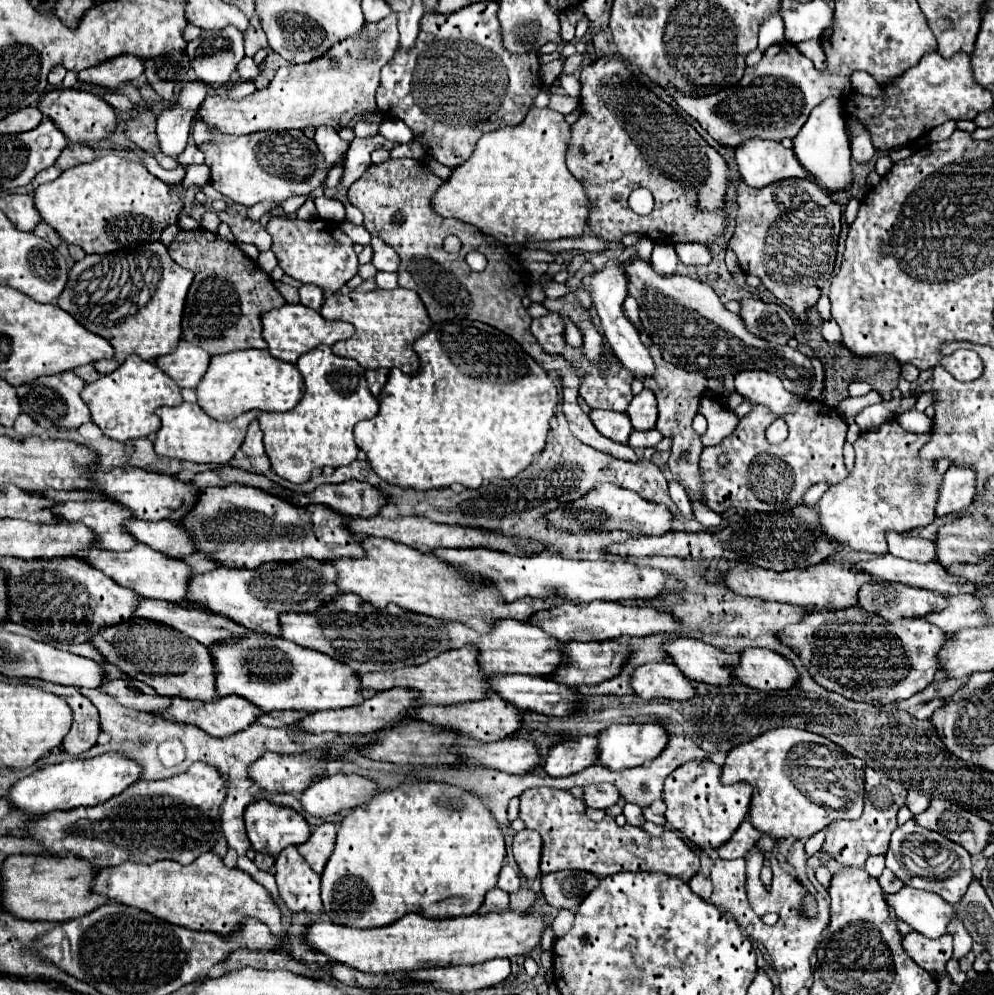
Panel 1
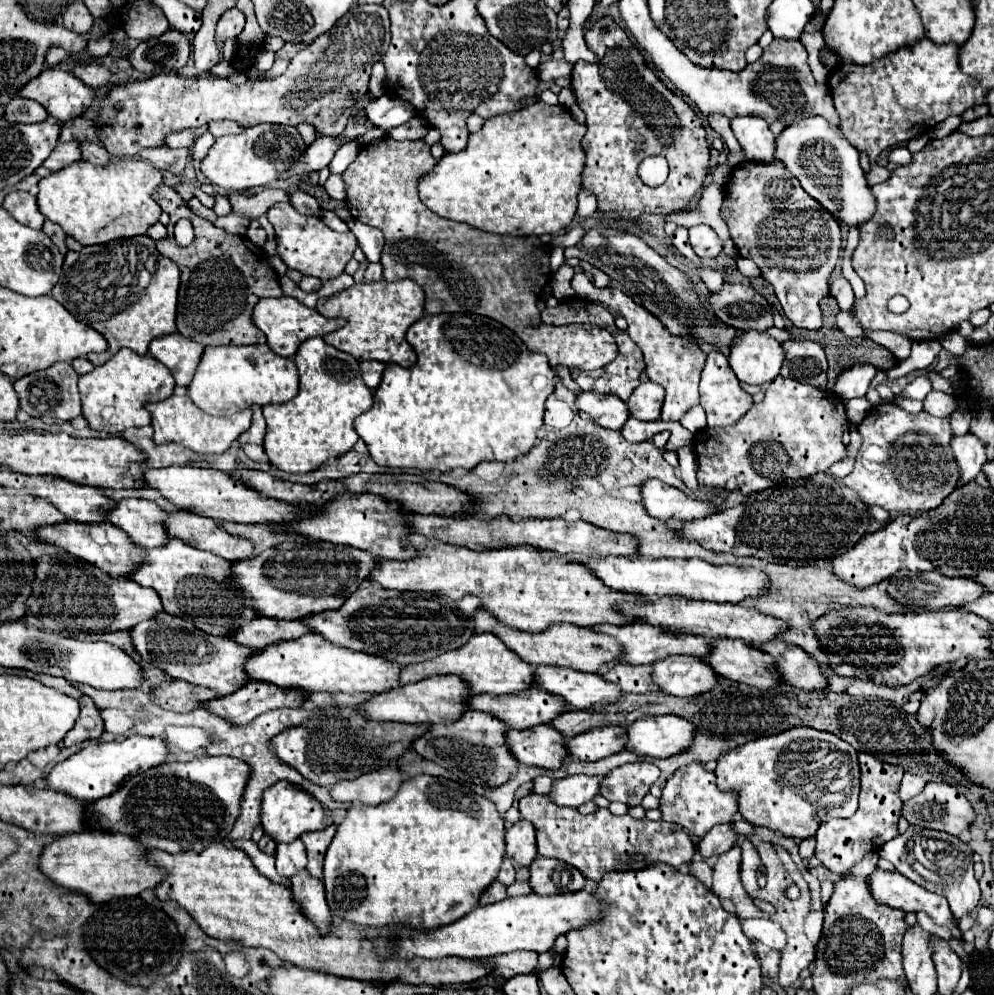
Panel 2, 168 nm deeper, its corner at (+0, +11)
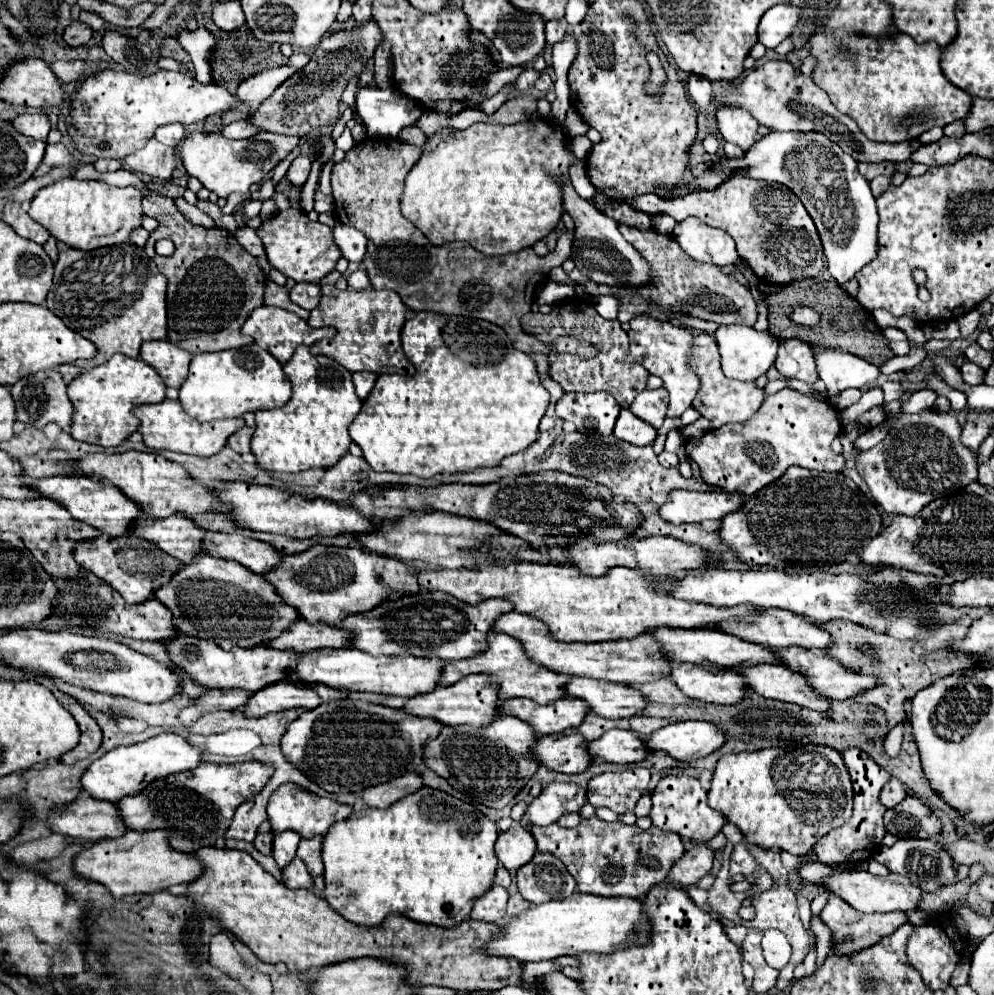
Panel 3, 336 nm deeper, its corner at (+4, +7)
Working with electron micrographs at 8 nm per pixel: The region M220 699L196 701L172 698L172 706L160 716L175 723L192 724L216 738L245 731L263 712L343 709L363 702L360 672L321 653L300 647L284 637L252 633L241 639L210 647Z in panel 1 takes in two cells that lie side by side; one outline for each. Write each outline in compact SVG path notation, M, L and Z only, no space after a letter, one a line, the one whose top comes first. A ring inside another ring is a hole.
M252 633L241 639L210 647L220 697L237 695L248 699L262 712L343 709L363 702L360 672L321 653L300 647L284 637Z
M237 695L223 696L216 701L196 701L182 699L182 697L172 698L172 706L168 707L160 716L164 720L171 720L175 723L192 724L202 729L216 738L229 737L235 733L245 731L250 725L257 722L259 716L263 715L262 710L256 707L254 703L248 699L239 697Z

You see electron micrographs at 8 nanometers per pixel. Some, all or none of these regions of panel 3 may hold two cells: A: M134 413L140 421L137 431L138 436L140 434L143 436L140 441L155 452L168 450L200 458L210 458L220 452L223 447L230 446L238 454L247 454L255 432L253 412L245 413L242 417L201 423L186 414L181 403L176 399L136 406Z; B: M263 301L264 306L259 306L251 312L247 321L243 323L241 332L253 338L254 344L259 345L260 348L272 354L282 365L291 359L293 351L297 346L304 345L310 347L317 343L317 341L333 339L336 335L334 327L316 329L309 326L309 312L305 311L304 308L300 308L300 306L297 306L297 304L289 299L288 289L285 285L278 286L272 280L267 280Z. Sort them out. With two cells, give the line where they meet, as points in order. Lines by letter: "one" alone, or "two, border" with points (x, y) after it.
A: two, border (242, 417), (244, 423), (226, 440), (226, 445)
B: two, border (264, 305), (283, 307), (307, 321)

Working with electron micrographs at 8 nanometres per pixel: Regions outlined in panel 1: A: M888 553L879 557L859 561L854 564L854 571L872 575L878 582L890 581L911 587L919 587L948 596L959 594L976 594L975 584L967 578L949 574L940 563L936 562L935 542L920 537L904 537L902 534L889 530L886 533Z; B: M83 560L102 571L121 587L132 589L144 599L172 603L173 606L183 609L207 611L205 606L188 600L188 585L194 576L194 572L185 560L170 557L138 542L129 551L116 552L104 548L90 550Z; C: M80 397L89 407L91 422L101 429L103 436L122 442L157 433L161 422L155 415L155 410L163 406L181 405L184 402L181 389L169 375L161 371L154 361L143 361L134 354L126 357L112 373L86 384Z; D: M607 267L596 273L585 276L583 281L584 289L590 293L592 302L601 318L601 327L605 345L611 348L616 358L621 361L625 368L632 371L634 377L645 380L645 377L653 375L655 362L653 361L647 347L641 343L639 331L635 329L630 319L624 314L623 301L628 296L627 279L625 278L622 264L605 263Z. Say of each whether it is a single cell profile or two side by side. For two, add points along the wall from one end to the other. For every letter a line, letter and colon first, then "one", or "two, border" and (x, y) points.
A: two, border (888, 553), (920, 562), (935, 562)
B: one
C: one
D: one

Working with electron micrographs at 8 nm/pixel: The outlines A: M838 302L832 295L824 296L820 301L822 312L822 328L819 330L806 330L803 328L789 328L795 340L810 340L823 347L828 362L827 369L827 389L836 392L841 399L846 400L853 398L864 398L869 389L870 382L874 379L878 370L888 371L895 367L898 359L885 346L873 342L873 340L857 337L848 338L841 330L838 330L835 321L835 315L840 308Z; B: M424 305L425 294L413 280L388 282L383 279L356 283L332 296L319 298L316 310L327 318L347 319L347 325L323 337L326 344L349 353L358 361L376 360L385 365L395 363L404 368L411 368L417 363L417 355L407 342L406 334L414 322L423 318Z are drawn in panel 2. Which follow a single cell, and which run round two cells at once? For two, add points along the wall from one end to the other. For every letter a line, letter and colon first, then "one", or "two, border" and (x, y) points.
A: two, border (878, 369), (871, 363), (857, 363), (847, 368), (836, 379), (833, 390)
B: one

